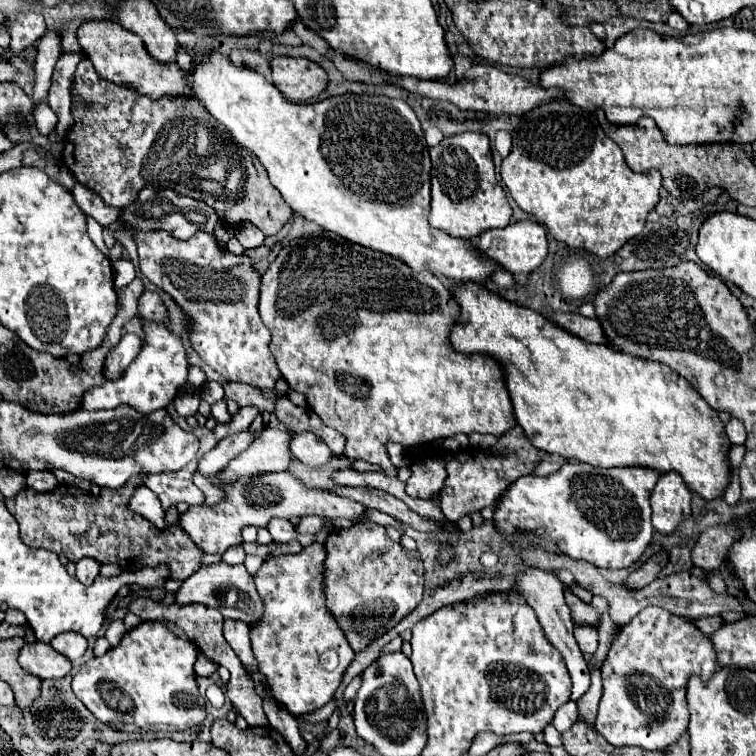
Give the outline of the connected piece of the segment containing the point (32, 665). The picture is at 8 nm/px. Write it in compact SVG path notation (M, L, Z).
M26 643L20 649L18 663L22 665L24 671L30 675L36 675L40 679L54 679L54 677L64 677L70 673L70 661L64 659L58 651L54 651L48 643Z

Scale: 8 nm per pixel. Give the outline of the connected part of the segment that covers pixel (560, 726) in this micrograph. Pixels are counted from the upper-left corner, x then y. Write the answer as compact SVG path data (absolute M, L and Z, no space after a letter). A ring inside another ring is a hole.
M568 701L568 703L564 703L558 711L556 711L556 715L554 715L554 719L552 719L552 725L560 731L560 733L564 733L564 731L568 731L568 727L572 727L572 723L576 723L578 721L578 703L576 701Z

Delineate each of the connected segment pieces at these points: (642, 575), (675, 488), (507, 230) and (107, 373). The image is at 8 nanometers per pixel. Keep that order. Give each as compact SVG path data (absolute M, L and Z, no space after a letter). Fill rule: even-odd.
M662 551L662 553L654 553L646 563L642 563L642 567L638 567L636 571L632 571L626 579L626 587L632 587L632 589L640 589L640 587L646 587L648 583L652 583L658 573L668 565L668 553Z
M676 471L660 475L650 495L654 529L664 535L672 533L686 517L690 517L690 501L692 493Z
M518 221L514 225L508 225L504 229L490 229L480 235L478 249L498 261L502 267L508 267L514 275L530 275L548 255L548 239L546 231L536 221Z
M136 333L122 335L120 343L108 353L106 365L104 365L104 377L108 381L120 379L120 375L126 371L126 367L136 359L136 355L142 349L142 339Z

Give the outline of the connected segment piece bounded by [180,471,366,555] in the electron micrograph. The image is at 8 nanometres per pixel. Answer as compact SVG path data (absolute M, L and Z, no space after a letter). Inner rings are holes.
M290 471L252 475L252 479L236 479L236 483L222 483L220 473L210 475L208 479L216 489L220 489L224 493L224 499L220 503L214 503L214 505L208 505L208 503L192 505L184 515L180 515L180 525L184 527L184 531L206 553L220 553L222 555L230 547L242 545L242 529L246 525L266 527L272 517L292 519L292 517L320 515L320 517L328 517L328 519L336 519L336 517L358 519L366 511L366 507L358 501L352 501L348 497L340 497L332 491L324 491L318 487L306 487Z

